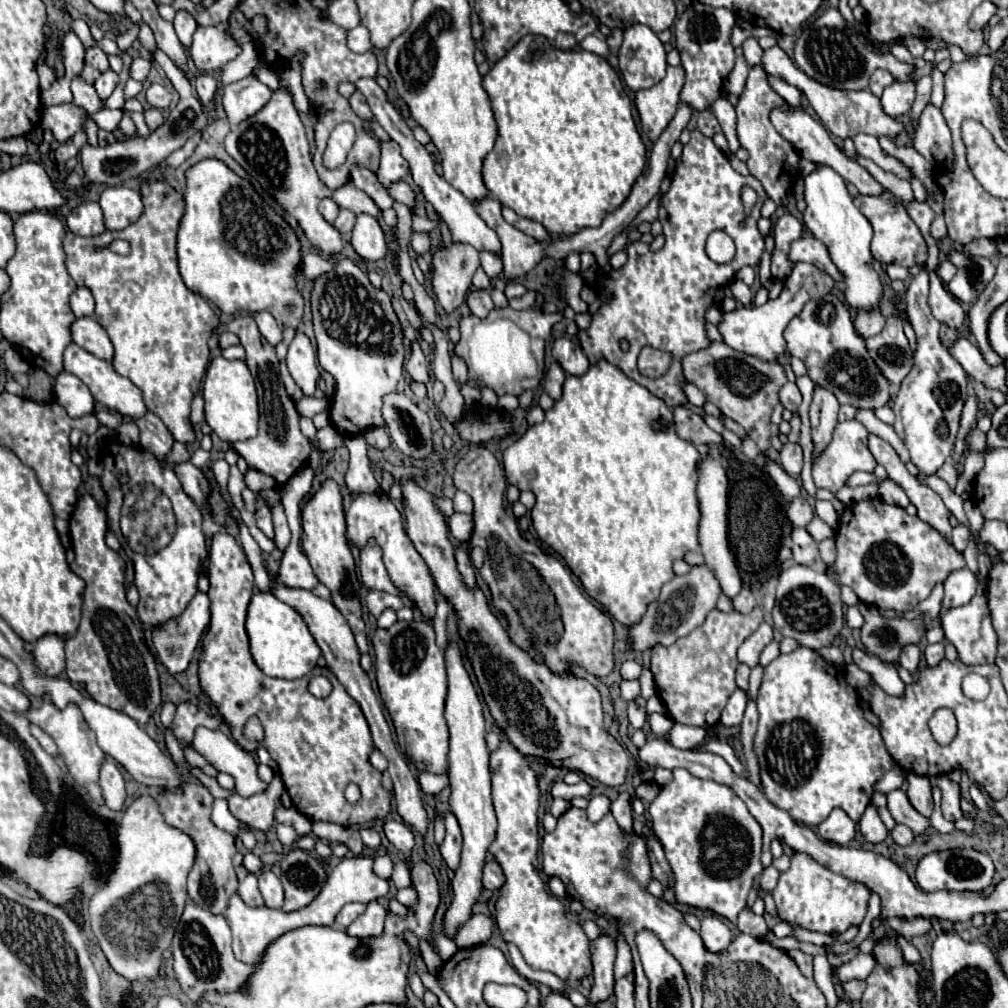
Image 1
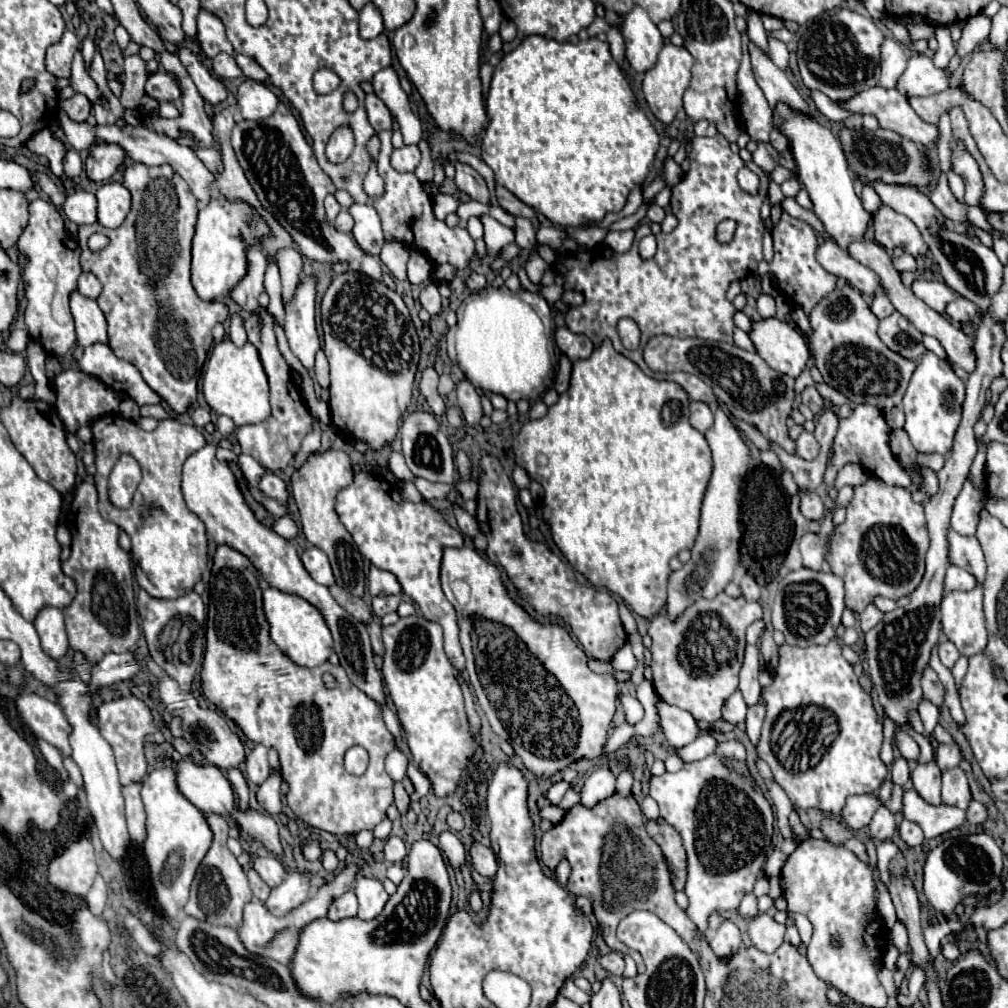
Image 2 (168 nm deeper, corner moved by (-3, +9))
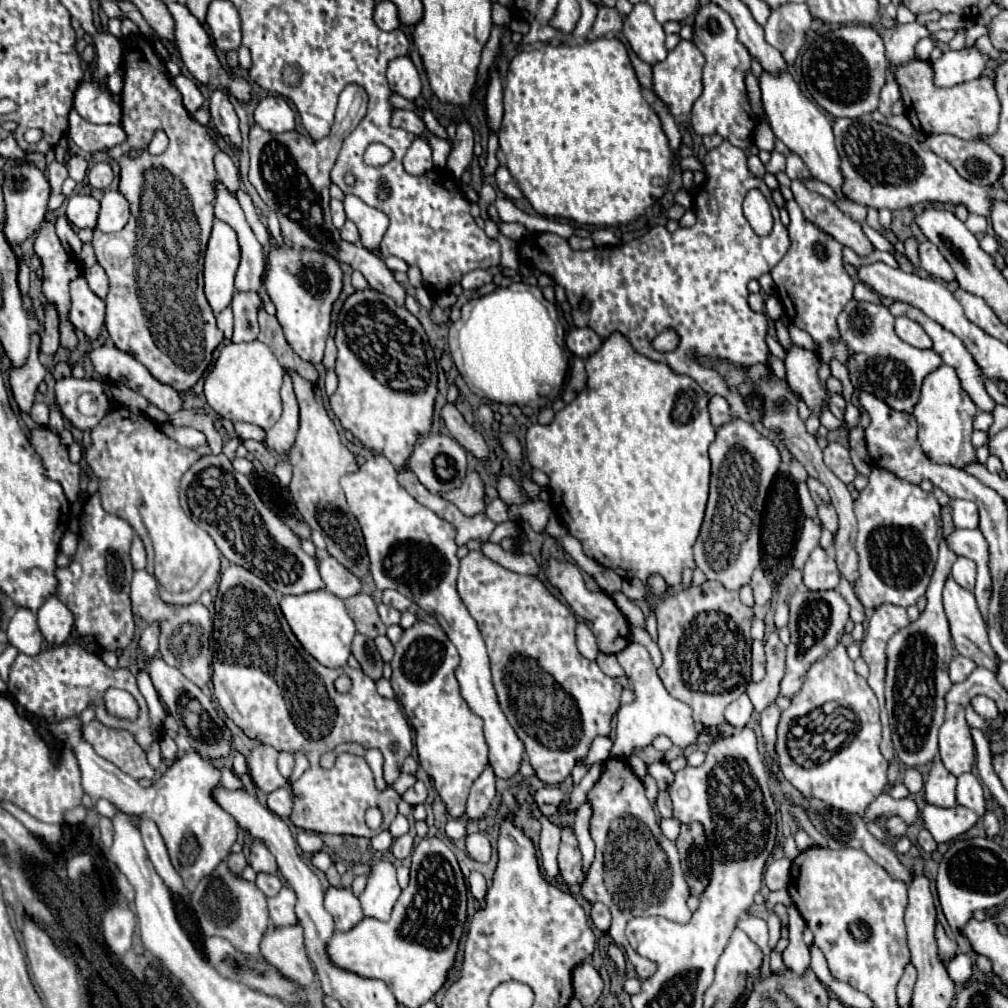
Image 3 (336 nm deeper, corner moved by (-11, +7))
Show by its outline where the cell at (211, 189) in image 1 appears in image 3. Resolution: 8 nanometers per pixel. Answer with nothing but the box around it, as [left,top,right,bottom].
[204,219,239,315]

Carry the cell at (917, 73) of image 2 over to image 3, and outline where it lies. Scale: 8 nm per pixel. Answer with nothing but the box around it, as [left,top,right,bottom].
[931,45,989,87]

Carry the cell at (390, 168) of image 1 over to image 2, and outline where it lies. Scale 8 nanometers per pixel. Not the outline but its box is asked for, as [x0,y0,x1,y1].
[391,145,421,171]

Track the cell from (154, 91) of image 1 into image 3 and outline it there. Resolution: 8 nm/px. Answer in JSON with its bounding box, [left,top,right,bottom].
[173,75,205,113]

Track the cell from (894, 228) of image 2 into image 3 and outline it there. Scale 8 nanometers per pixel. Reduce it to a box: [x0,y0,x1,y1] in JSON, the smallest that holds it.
[919,241,955,283]

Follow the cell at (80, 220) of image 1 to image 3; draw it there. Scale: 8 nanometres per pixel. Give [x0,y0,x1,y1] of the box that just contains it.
[65,195,99,229]

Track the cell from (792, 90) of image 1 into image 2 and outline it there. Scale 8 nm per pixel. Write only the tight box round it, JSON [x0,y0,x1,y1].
[747,13,767,53]

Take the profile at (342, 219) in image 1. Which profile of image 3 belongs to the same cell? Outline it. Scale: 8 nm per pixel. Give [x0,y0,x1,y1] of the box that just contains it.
[341,221,359,243]

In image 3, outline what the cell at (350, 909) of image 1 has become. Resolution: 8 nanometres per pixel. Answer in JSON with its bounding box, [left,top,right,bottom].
[325,887,365,931]

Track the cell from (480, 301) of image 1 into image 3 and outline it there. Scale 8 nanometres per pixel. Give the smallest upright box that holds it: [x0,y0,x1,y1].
[461,269,491,289]

